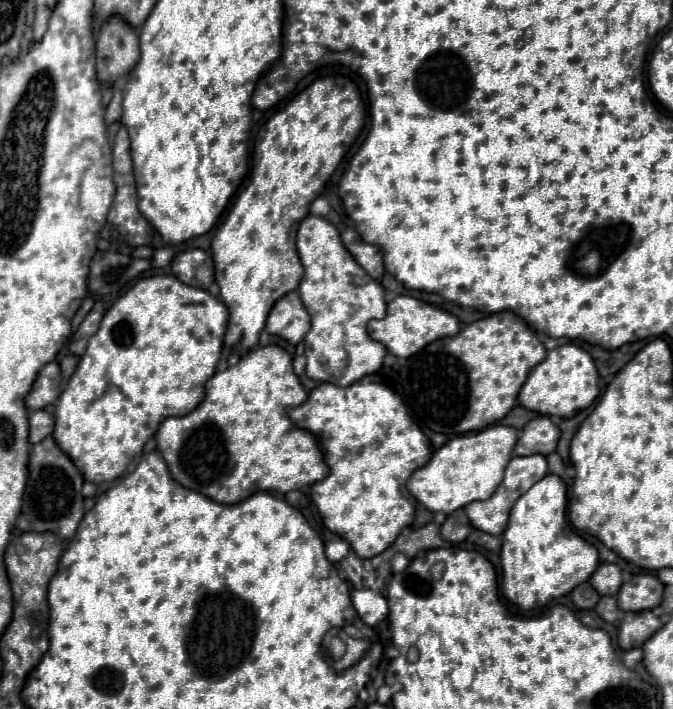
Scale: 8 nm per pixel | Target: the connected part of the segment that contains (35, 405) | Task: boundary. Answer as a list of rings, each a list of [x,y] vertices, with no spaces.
[[[55,361],[47,363],[39,371],[39,375],[37,375],[37,379],[35,379],[29,395],[25,397],[25,407],[29,411],[37,411],[37,409],[43,409],[49,403],[53,403],[59,397],[59,393],[61,393],[59,379],[61,379],[59,363],[55,363]]]

